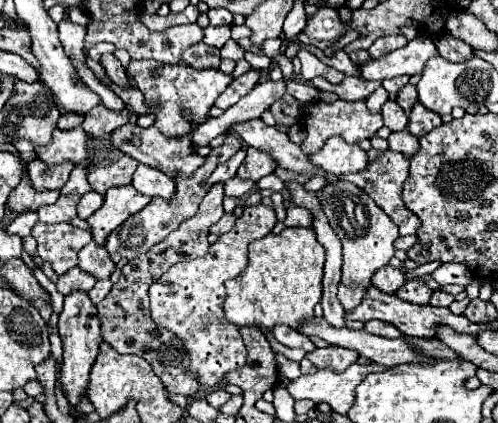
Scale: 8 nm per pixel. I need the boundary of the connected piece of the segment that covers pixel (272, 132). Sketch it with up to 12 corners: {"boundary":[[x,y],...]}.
{"boundary":[[261,118],[233,126],[247,146],[269,152],[281,168],[319,168],[285,132]]}

